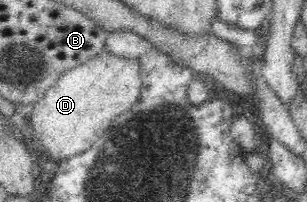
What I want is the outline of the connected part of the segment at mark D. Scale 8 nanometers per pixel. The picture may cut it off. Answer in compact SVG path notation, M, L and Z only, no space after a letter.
M102 49L96 57L66 71L33 104L31 122L38 143L54 163L84 153L110 128L112 120L129 110L140 97L139 63Z

